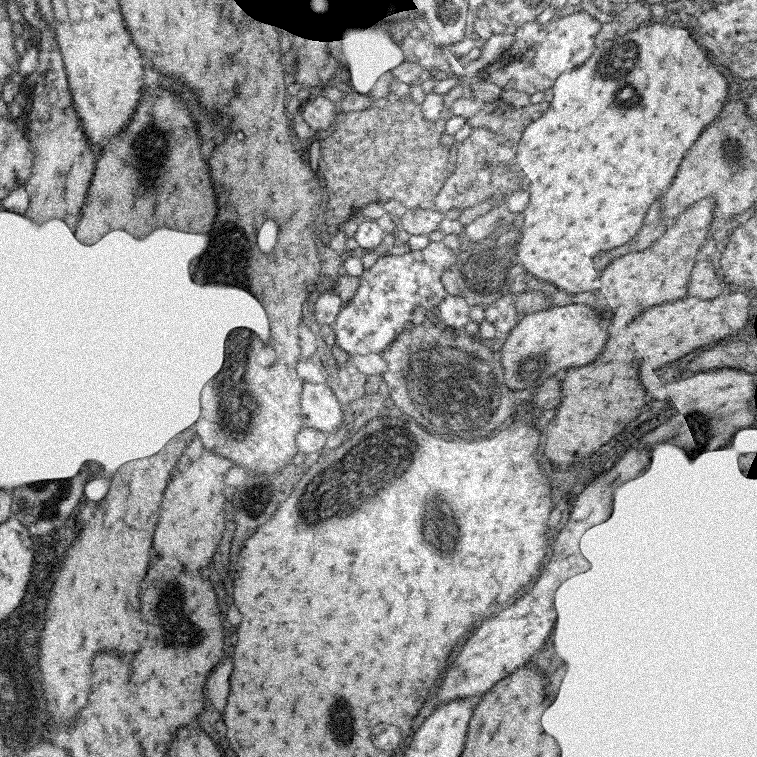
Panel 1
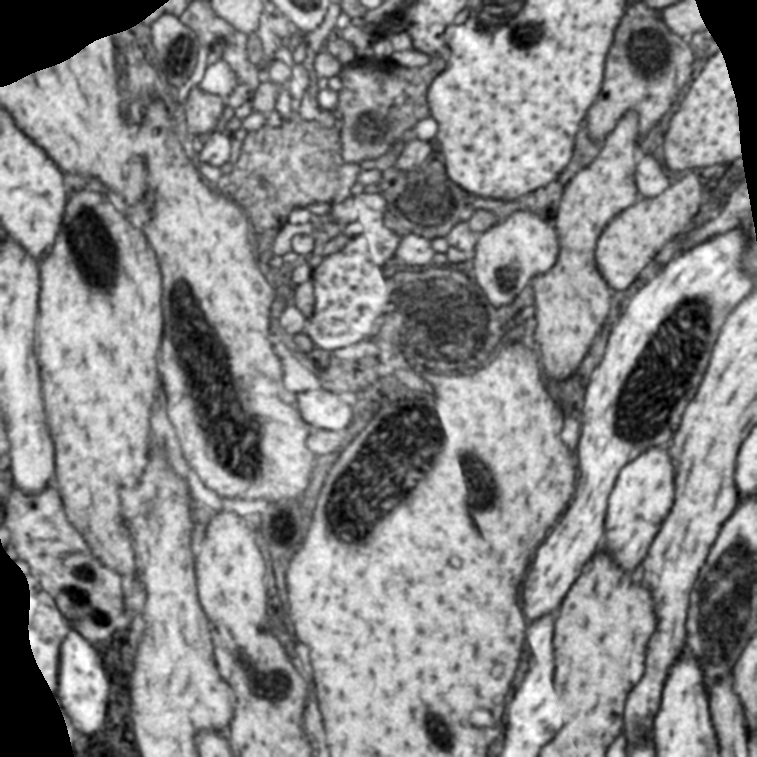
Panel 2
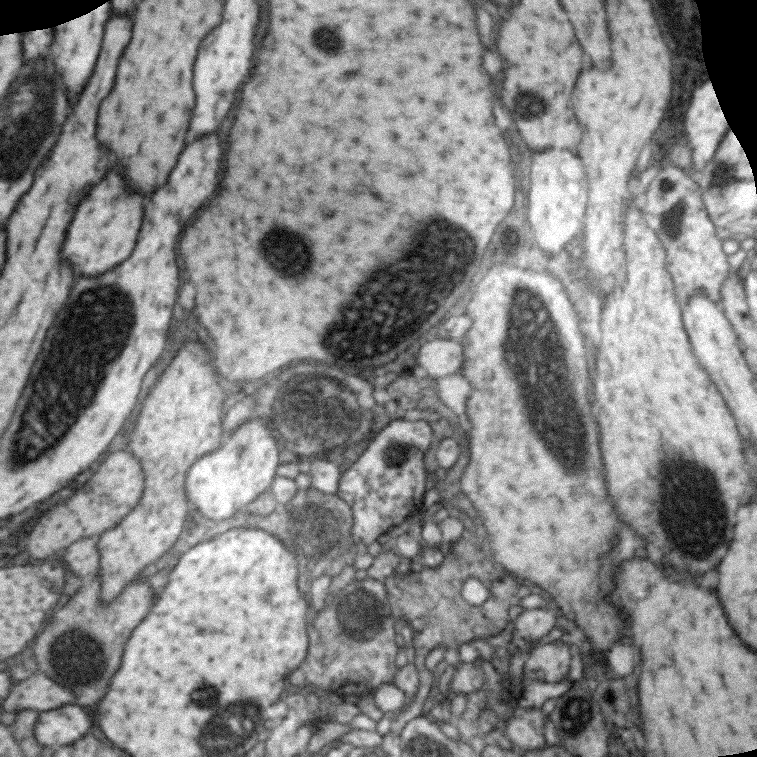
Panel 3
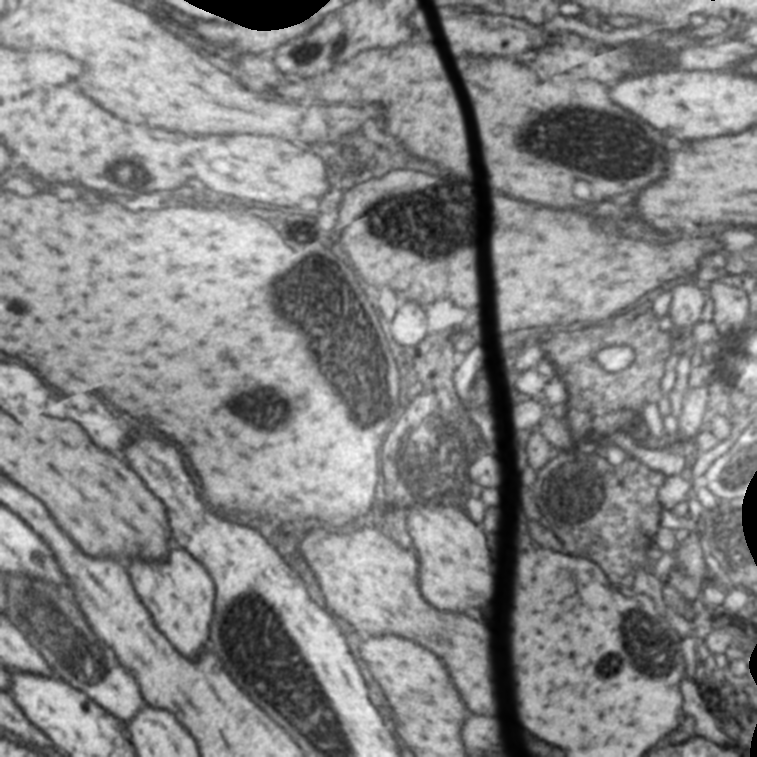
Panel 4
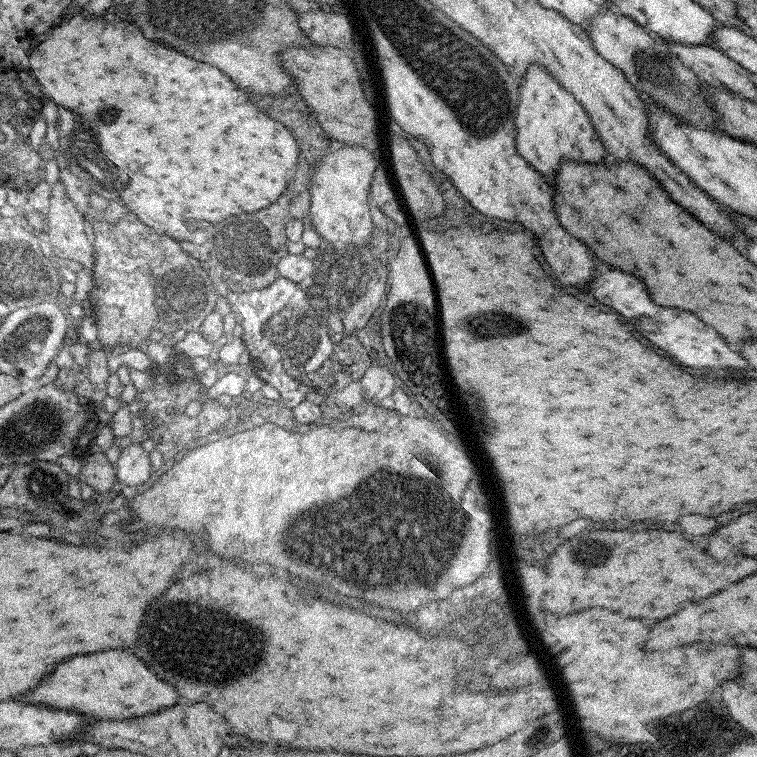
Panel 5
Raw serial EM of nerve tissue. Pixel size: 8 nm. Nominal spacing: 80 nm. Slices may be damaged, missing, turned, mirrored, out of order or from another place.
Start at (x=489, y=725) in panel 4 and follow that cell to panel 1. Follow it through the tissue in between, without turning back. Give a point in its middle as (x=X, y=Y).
(x=704, y=284)

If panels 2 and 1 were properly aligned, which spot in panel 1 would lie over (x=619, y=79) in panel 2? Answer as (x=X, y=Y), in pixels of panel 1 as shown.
(x=695, y=174)

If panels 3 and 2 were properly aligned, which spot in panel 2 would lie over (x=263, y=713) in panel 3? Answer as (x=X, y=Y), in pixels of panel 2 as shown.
(x=467, y=28)

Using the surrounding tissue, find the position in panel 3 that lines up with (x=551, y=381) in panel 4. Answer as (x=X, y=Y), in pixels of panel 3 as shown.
(x=438, y=555)

